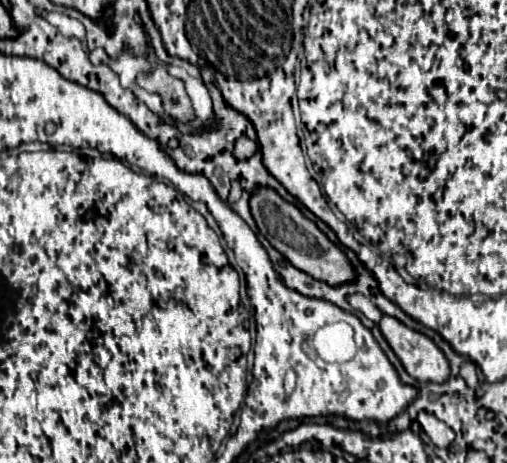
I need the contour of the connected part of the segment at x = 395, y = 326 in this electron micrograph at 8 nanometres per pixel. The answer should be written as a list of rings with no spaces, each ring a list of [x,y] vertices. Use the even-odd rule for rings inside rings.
[[[386,314],[378,326],[396,356],[402,360],[406,372],[420,384],[444,382],[448,378],[448,360],[428,336],[404,326],[396,318],[386,318]]]

